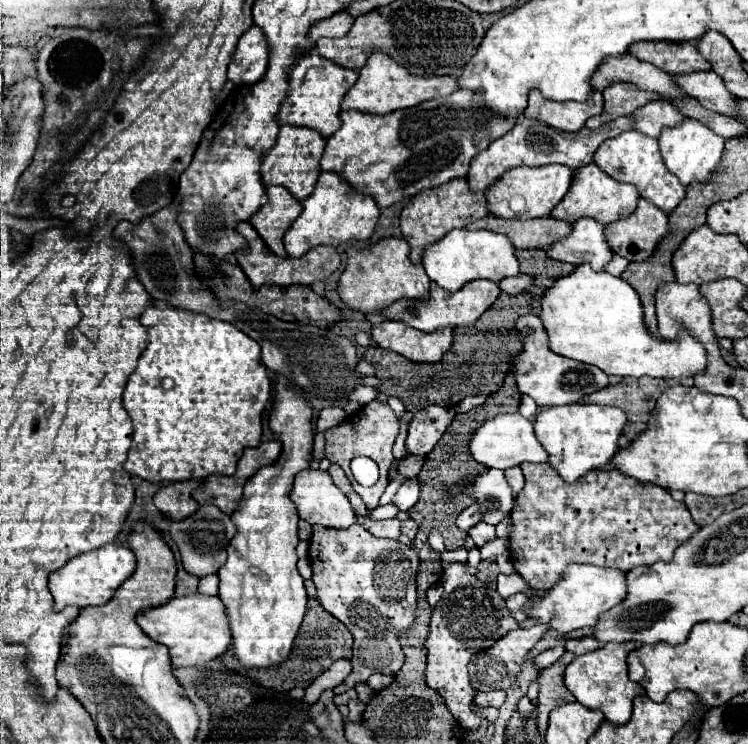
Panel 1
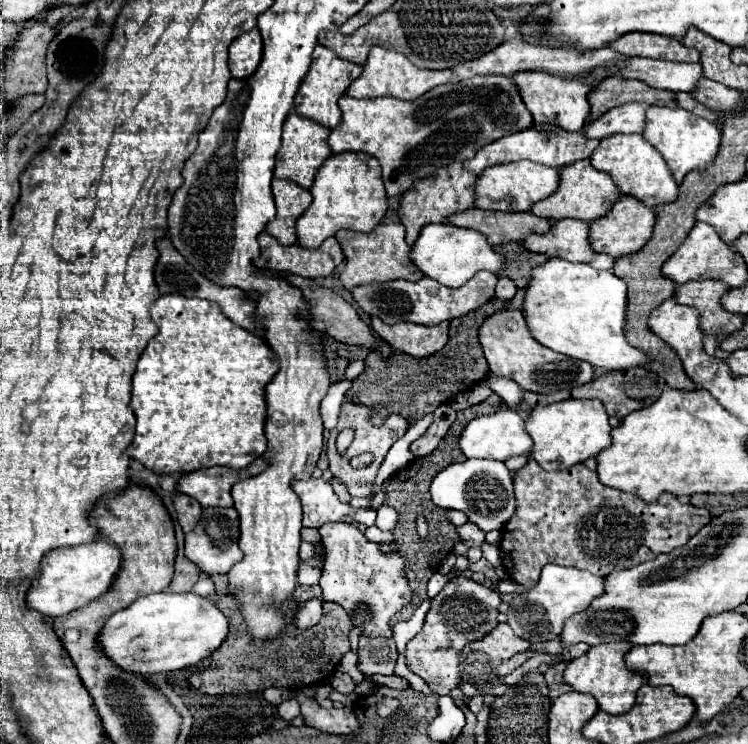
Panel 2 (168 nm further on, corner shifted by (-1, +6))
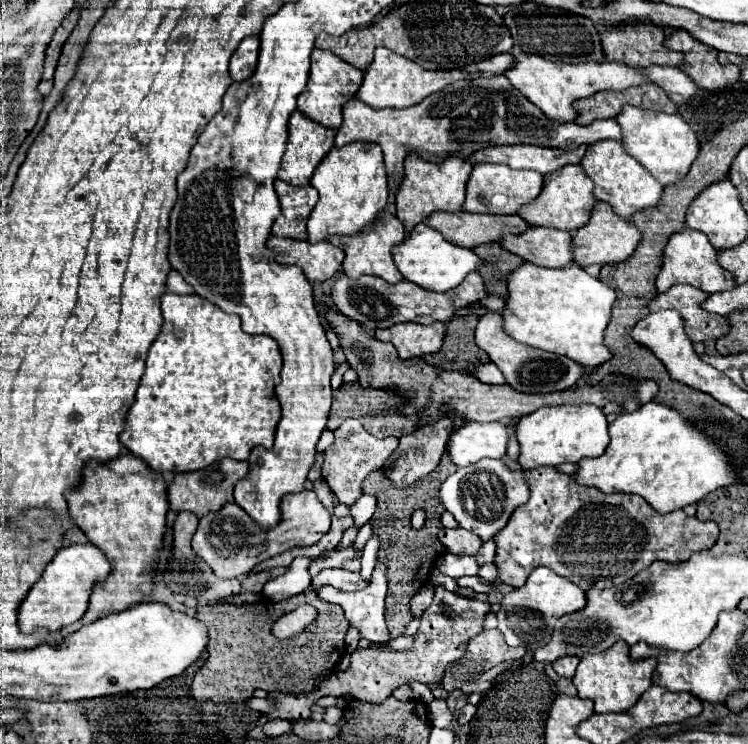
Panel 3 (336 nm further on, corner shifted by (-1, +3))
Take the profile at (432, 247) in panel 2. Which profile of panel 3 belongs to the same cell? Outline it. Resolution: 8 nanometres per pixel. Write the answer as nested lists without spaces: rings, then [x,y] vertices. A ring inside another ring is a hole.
[[[425,223],[415,225],[409,237],[393,247],[393,261],[403,279],[417,283],[429,291],[449,291],[457,287],[471,271],[477,271],[477,267],[481,265],[481,259],[471,249],[457,247],[445,241],[439,231],[433,231]]]

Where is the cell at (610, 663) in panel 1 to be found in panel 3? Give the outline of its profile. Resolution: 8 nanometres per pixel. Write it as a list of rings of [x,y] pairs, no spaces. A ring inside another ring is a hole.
[[[617,641],[611,649],[603,653],[581,657],[577,673],[573,677],[573,685],[577,687],[579,697],[591,699],[595,703],[595,713],[617,713],[633,707],[639,697],[653,685],[651,675],[655,671],[655,665],[655,659],[633,661],[629,657],[629,645],[625,641]]]

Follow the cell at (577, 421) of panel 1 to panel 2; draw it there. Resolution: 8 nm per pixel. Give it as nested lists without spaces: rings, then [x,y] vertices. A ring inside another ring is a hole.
[[[563,400],[549,406],[535,406],[525,422],[533,438],[533,458],[543,470],[567,470],[611,446],[611,426],[601,400]]]

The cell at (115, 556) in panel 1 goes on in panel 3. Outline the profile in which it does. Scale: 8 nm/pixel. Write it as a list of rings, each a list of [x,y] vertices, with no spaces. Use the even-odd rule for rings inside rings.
[[[91,543],[85,545],[69,545],[57,551],[51,563],[45,567],[41,579],[29,589],[25,601],[19,605],[19,629],[29,635],[37,629],[47,629],[49,633],[57,633],[61,627],[73,625],[83,617],[89,603],[89,593],[95,581],[101,581],[109,575],[111,565],[105,555]]]

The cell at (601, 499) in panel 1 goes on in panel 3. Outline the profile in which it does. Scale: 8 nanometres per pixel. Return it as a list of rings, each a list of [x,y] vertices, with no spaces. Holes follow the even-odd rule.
[[[537,467],[525,471],[525,475],[531,487],[531,499],[521,509],[515,509],[509,523],[497,535],[493,535],[497,545],[493,561],[499,571],[497,577],[501,583],[511,587],[521,587],[529,573],[541,565],[573,583],[587,579],[591,585],[597,585],[603,579],[611,579],[613,585],[619,585],[635,577],[635,573],[649,567],[653,561],[687,561],[693,553],[711,549],[719,537],[719,527],[713,521],[703,523],[697,517],[685,515],[681,509],[661,515],[639,495],[607,495],[597,487],[577,485],[571,475],[559,473],[555,467]]]

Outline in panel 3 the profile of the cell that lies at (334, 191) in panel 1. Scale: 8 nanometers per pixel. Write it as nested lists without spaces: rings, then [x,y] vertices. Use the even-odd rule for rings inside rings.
[[[349,143],[333,147],[317,165],[311,185],[319,191],[319,201],[307,219],[309,243],[325,241],[329,235],[355,235],[371,225],[387,205],[387,173],[383,151],[377,143]]]

